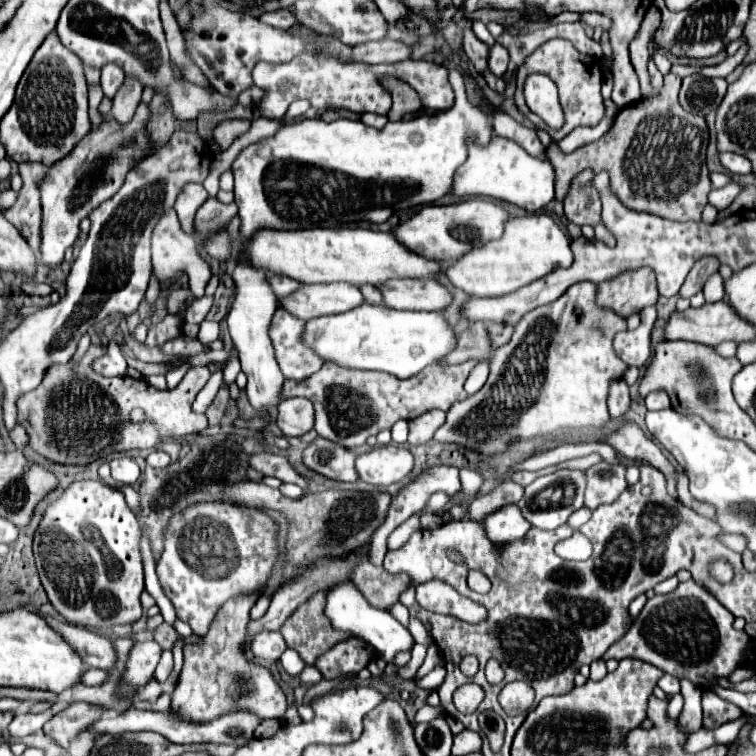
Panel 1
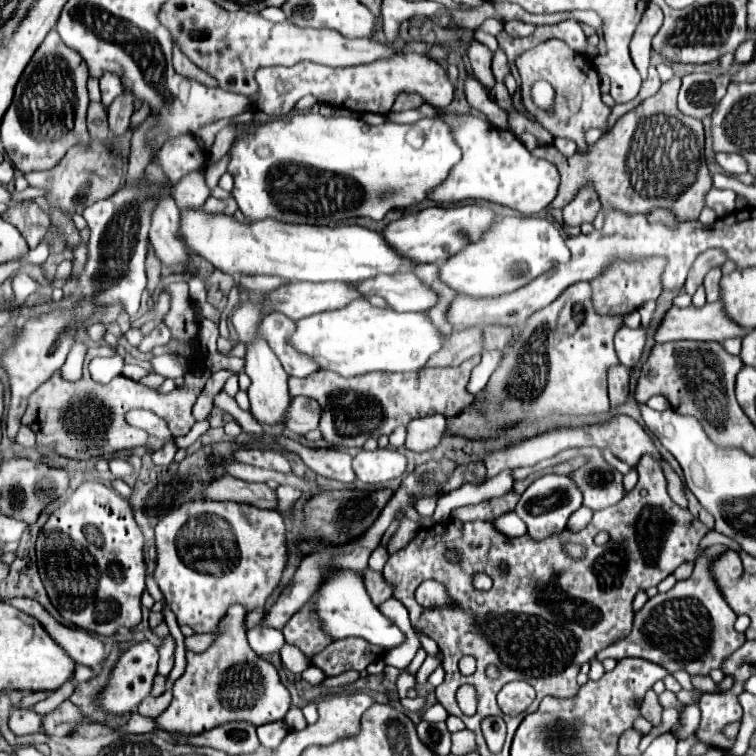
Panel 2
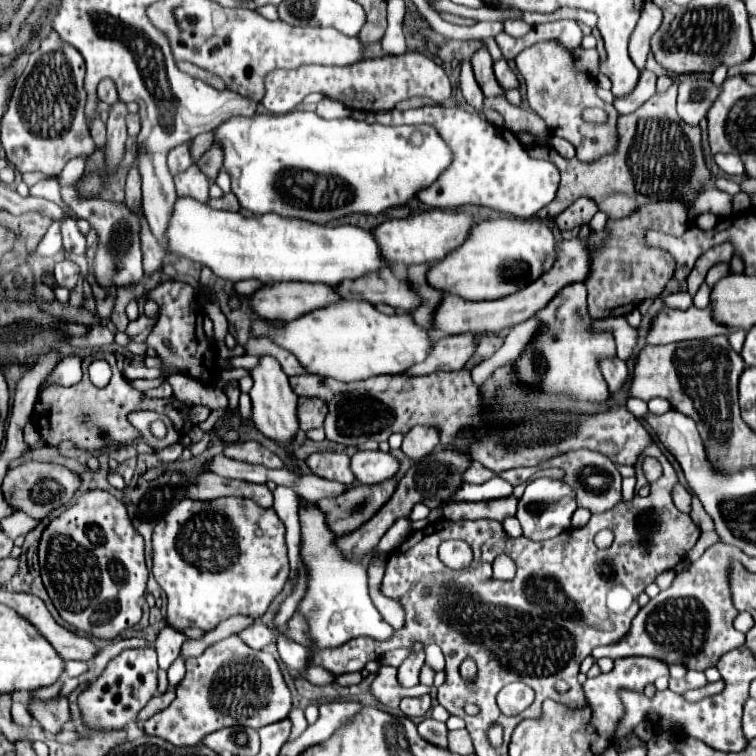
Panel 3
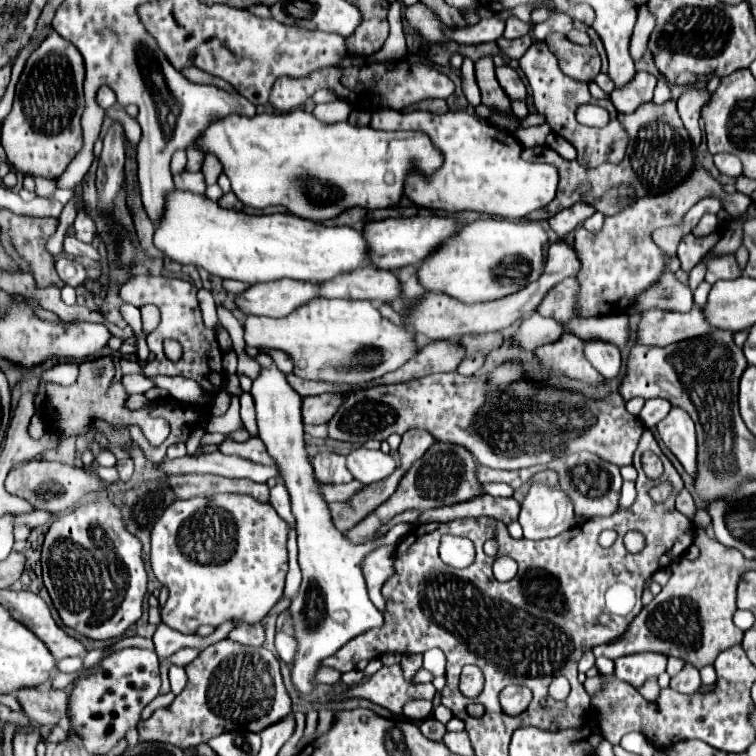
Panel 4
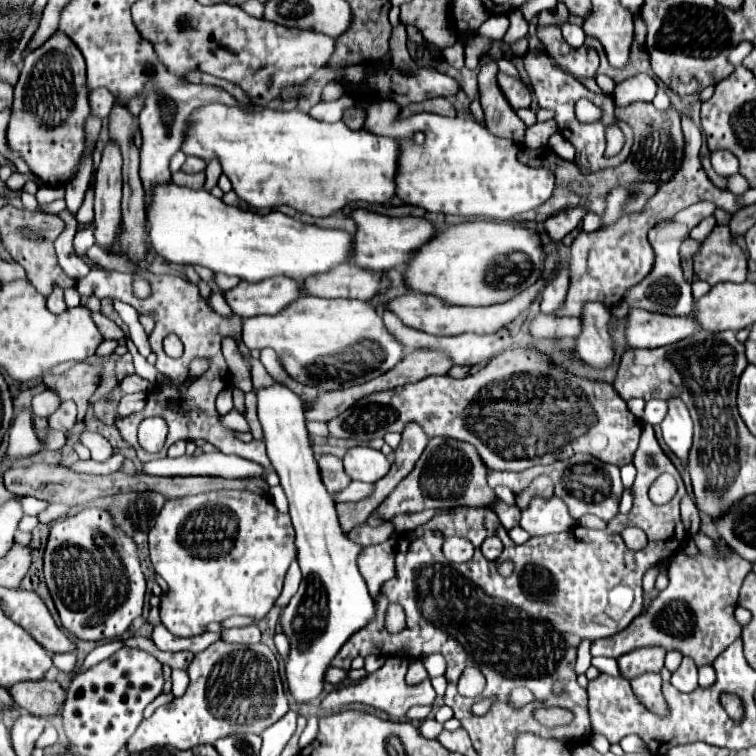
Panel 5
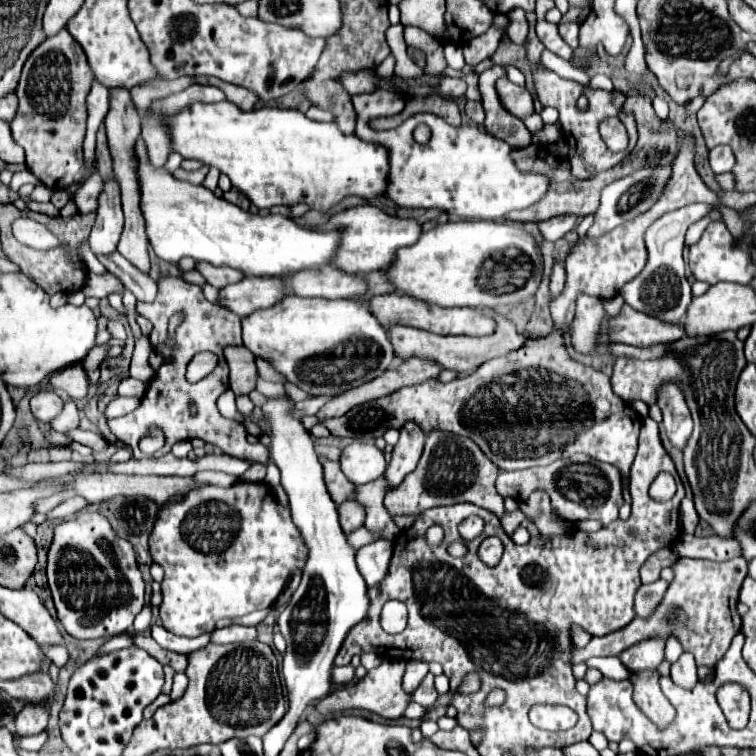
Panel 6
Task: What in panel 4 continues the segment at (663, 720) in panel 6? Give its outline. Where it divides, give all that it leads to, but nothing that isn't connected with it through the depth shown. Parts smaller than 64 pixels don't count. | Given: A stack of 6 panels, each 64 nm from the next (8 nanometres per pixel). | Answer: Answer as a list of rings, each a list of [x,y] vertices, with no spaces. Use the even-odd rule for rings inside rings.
[[[650,678],[650,680],[646,680],[646,684],[638,690],[642,696],[644,696],[644,699],[646,699],[648,702],[656,702],[658,698],[658,692],[660,692],[661,689],[658,688],[658,682],[656,682],[656,678]]]

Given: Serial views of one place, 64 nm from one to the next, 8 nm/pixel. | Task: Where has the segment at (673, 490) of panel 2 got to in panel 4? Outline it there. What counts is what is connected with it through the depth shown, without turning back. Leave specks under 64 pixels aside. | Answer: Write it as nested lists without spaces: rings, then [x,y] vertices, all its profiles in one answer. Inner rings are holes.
[[[682,488],[682,492],[676,496],[676,510],[690,516],[690,518],[694,516],[694,512],[697,510],[692,494],[686,488]]]

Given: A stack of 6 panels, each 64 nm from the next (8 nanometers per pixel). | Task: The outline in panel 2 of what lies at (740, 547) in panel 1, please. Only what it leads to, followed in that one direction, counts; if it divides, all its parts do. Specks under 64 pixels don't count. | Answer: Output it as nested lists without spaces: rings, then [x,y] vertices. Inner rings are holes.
[[[712,530],[712,532],[702,540],[702,546],[714,546],[714,544],[722,544],[722,546],[734,550],[734,552],[740,552],[740,544],[738,544],[736,540],[728,538],[728,536],[724,536],[724,534],[716,532],[716,530]]]

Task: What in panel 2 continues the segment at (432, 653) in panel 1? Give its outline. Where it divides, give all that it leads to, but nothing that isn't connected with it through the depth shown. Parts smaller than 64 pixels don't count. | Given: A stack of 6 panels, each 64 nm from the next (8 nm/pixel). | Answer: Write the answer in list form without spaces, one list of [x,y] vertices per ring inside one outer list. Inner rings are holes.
[[[428,656],[426,660],[424,660],[424,664],[420,666],[420,670],[416,672],[416,682],[422,686],[422,684],[426,684],[426,678],[436,670],[440,666],[440,660],[438,660],[438,656]]]

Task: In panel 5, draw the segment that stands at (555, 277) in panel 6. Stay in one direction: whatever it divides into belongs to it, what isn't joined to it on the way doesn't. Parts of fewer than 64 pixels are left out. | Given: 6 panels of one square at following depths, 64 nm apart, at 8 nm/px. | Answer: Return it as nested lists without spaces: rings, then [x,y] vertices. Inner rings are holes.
[[[562,270],[562,274],[558,274],[558,278],[554,278],[554,282],[550,282],[550,286],[546,286],[546,290],[542,292],[540,310],[544,314],[554,314],[556,310],[560,310],[566,300],[568,288],[570,288],[570,274],[568,270]]]

